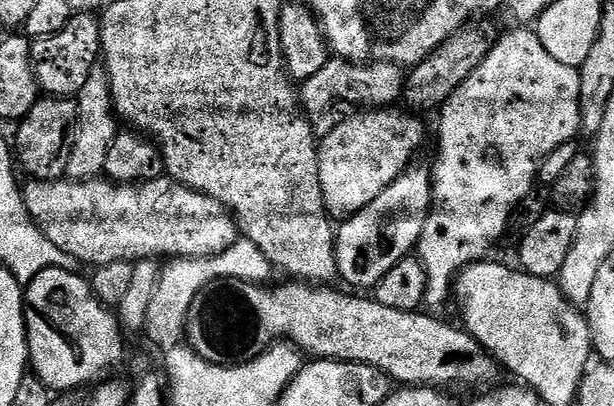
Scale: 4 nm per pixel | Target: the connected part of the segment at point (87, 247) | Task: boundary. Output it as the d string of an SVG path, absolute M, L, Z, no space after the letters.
M107 178L77 182L62 180L29 179L23 185L24 205L30 218L66 254L70 254L81 265L99 266L110 262L127 260L159 261L160 256L197 260L217 256L238 239L238 229L227 208L216 200L194 192L171 178L148 180L138 184L118 184Z

